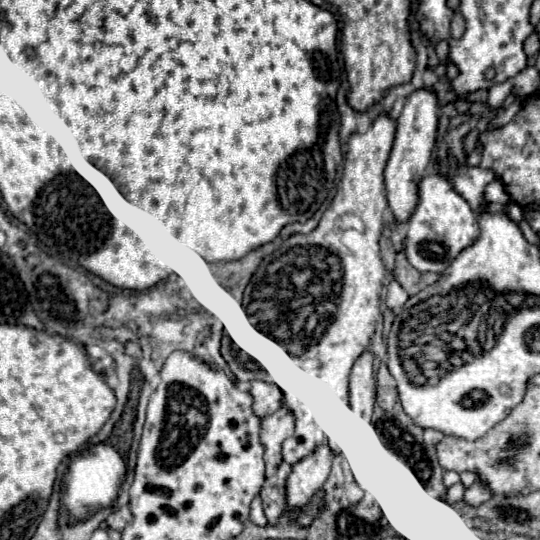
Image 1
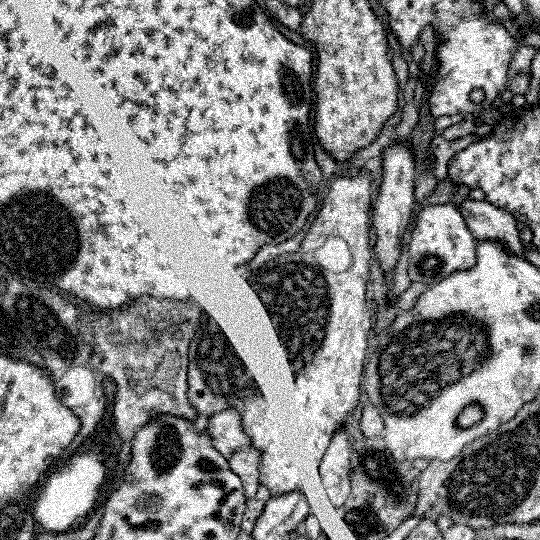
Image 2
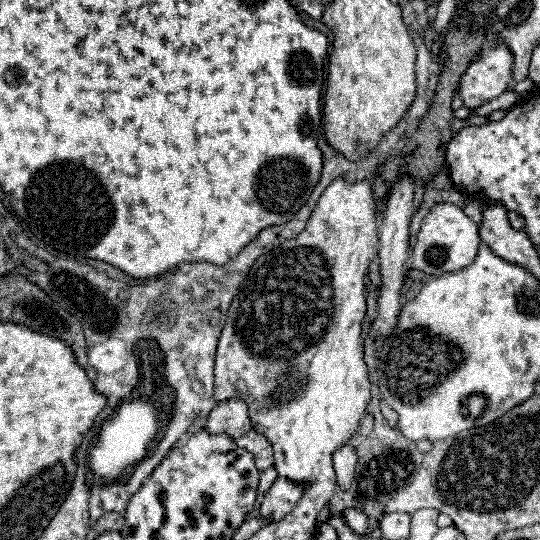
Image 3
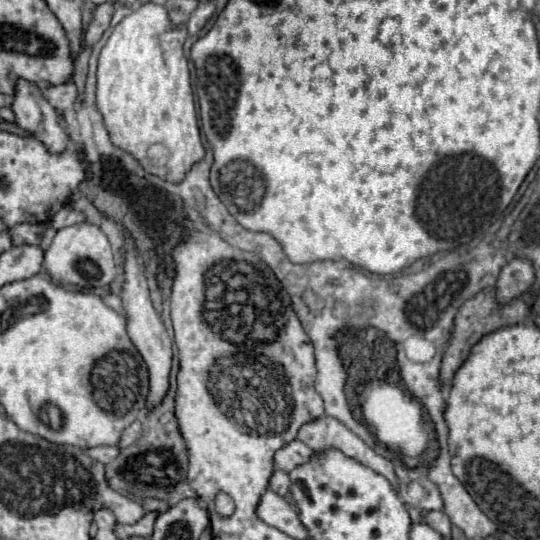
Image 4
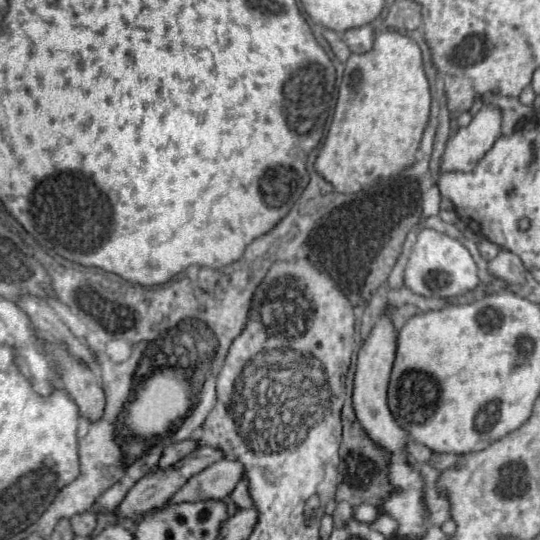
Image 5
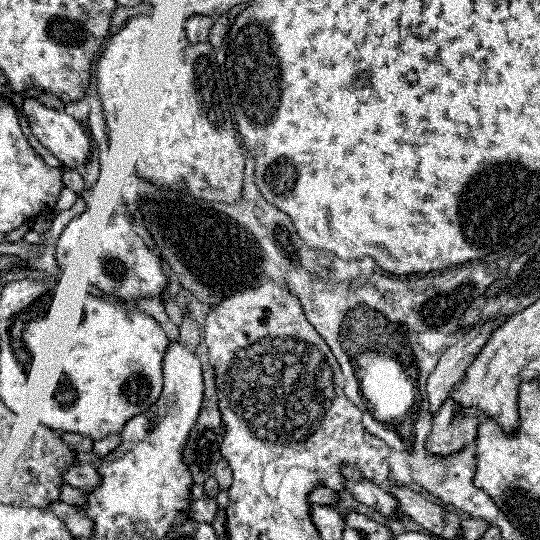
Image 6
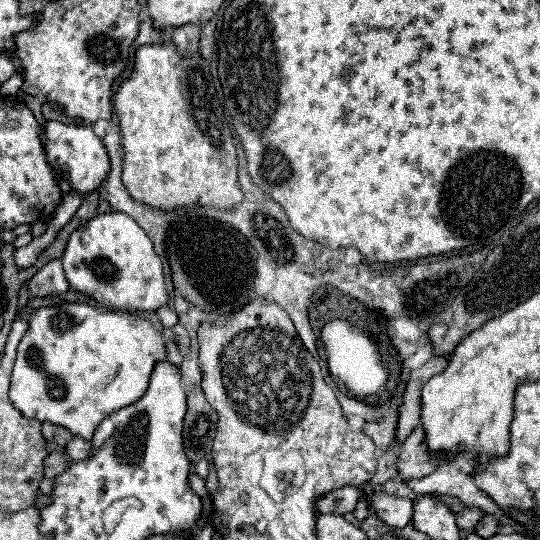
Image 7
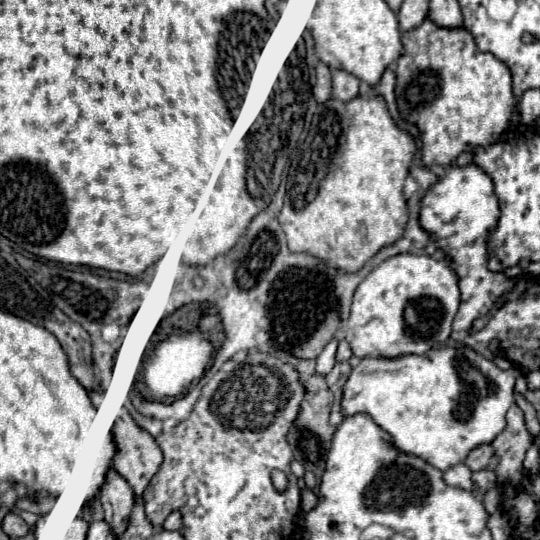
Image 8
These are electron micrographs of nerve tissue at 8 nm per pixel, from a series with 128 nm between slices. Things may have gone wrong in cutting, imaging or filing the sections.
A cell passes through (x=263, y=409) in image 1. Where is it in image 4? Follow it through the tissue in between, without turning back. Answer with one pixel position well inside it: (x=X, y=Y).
(x=327, y=433)

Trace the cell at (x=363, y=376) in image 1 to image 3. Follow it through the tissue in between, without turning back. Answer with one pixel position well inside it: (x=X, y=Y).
(x=345, y=459)

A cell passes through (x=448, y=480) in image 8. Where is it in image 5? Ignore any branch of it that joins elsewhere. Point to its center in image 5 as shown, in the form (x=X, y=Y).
(x=420, y=453)

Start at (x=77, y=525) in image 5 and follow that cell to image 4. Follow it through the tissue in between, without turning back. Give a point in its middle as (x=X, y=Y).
(x=436, y=520)

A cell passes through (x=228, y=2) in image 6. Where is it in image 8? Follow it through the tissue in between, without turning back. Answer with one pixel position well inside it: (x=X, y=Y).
(x=357, y=34)

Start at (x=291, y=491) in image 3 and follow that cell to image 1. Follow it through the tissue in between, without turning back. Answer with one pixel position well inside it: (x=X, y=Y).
(x=310, y=474)

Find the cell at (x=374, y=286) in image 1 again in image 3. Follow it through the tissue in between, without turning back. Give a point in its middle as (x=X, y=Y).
(x=291, y=347)

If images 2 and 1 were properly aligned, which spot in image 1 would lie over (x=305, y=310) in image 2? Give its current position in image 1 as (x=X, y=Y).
(x=320, y=288)

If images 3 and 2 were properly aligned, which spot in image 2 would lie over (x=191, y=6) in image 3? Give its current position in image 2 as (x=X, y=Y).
(x=177, y=26)

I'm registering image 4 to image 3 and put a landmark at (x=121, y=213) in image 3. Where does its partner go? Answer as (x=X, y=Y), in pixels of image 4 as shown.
(x=402, y=210)

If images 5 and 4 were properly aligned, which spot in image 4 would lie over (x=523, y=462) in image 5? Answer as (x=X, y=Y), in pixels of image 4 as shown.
(x=10, y=456)

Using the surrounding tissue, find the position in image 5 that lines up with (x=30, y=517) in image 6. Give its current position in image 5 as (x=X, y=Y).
(x=509, y=536)

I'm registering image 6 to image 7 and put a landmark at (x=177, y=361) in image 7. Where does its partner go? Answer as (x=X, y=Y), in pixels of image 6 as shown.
(x=193, y=368)

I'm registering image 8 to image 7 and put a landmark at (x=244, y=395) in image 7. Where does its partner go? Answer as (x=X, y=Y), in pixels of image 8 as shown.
(x=273, y=416)

